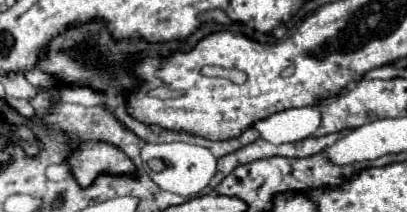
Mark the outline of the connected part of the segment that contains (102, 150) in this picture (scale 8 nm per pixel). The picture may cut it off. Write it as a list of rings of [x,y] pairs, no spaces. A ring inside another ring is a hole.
[[[94,143],[88,149],[74,151],[74,157],[68,159],[72,175],[78,179],[82,187],[88,187],[100,173],[116,173],[130,175],[136,171],[134,163],[124,155],[118,147],[108,143]]]

